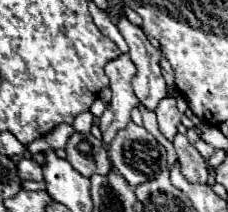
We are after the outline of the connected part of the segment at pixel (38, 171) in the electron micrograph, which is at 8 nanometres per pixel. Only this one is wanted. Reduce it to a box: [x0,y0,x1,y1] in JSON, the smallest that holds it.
[16,158,42,182]

